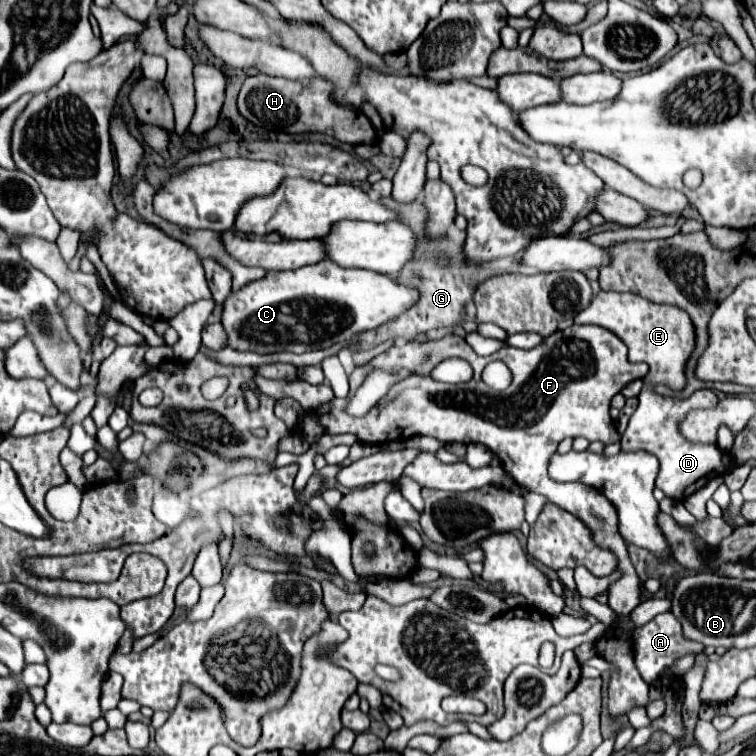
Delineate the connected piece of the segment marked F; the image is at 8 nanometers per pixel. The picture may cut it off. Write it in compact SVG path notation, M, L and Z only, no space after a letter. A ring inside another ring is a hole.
M571 325L569 329L563 331L555 331L553 335L545 337L543 343L531 351L525 349L517 349L517 347L505 347L489 357L481 357L477 355L463 337L443 337L439 341L429 341L425 345L417 345L417 343L405 343L405 345L393 345L387 353L375 357L371 363L356 367L349 376L349 395L346 399L335 397L331 403L321 405L313 415L319 419L319 423L325 427L327 433L353 433L357 435L361 441L365 443L387 443L387 441L399 441L399 439L409 439L411 435L429 435L429 437L437 437L445 443L457 441L457 443L483 443L485 447L489 447L493 451L495 457L499 457L499 461L503 463L503 469L515 479L517 485L521 485L523 489L531 491L531 493L539 493L543 497L547 497L551 503L559 505L561 509L573 513L577 519L581 519L593 533L595 545L599 547L607 547L609 551L615 553L615 557L619 559L617 569L621 571L621 577L617 581L613 581L607 591L631 591L631 603L633 609L641 603L641 579L635 573L635 567L629 559L627 553L627 545L621 539L619 531L617 531L617 513L611 505L609 499L605 499L603 493L595 491L593 487L587 487L583 483L557 483L547 475L547 465L549 465L549 457L555 453L557 445L561 439L565 437L585 437L589 441L601 441L603 445L609 443L617 443L619 441L619 433L615 429L615 423L609 415L609 403L613 399L613 395L617 395L627 383L641 379L643 375L647 375L649 367L647 363L629 363L627 359L627 345L613 335L611 331L597 327L597 325ZM437 357L461 357L465 359L471 367L473 367L473 379L469 383L461 383L461 385L447 385L447 383L437 383L433 379L427 377L427 373L431 371L431 363L437 361ZM501 359L513 373L513 383L509 385L509 389L505 389L503 393L489 389L483 381L481 381L481 371L485 369L487 363ZM372 369L389 369L389 371L399 371L399 369L409 369L411 377L401 379L399 383L395 383L395 387L391 387L387 391L385 397L379 399L379 403L365 415L365 417L351 417L345 413L345 405L357 389L365 381L366 376Z

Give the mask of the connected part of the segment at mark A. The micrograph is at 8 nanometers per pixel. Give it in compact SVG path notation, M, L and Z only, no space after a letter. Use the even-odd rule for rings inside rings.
M667 611L663 615L657 615L655 619L651 619L643 627L637 627L633 631L633 645L635 645L635 665L637 665L637 671L643 677L643 681L649 683L649 685L655 683L657 675L663 675L663 671L667 667L671 667L675 659L679 659L679 657L683 657L687 653L699 653L701 651L699 643L687 641L683 637L679 621L675 619L675 615L671 611Z

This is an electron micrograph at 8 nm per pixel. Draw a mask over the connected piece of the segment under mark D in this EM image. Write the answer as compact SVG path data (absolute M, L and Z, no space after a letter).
M643 385L639 407L631 415L629 427L621 437L621 451L647 451L659 459L659 475L655 479L655 485L665 493L665 497L683 501L685 497L701 489L711 477L735 467L731 455L721 451L717 445L691 443L679 431L679 423L687 417L691 409L711 409L717 401L719 399L711 389L699 389L689 399L679 401L673 397L661 397L653 393L651 385Z

